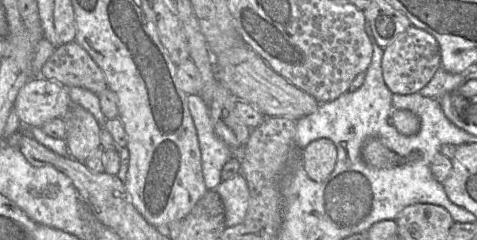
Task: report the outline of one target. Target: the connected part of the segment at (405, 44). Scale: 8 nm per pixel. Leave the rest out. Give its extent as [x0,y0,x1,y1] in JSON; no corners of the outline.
[382,26,441,94]

